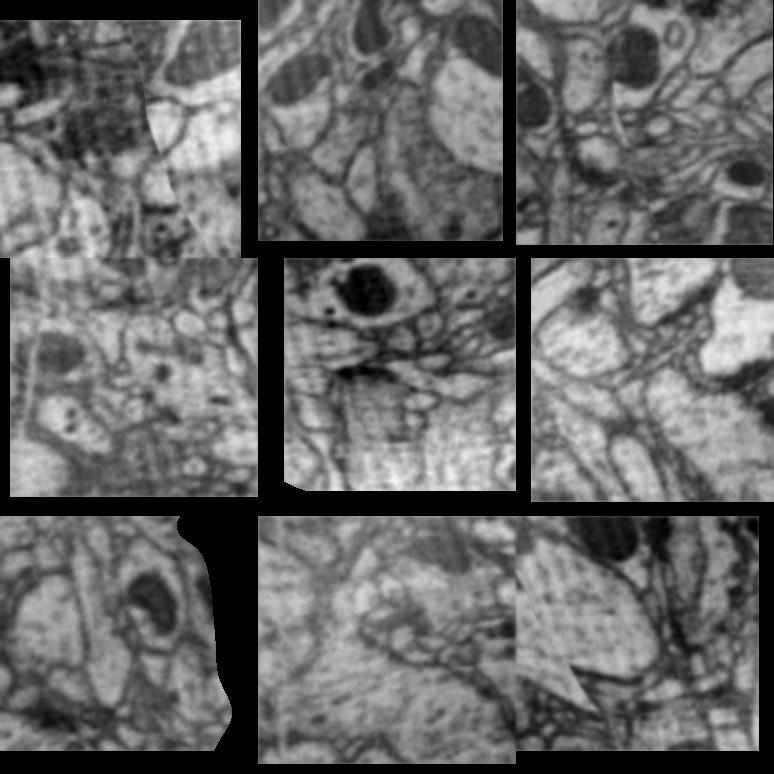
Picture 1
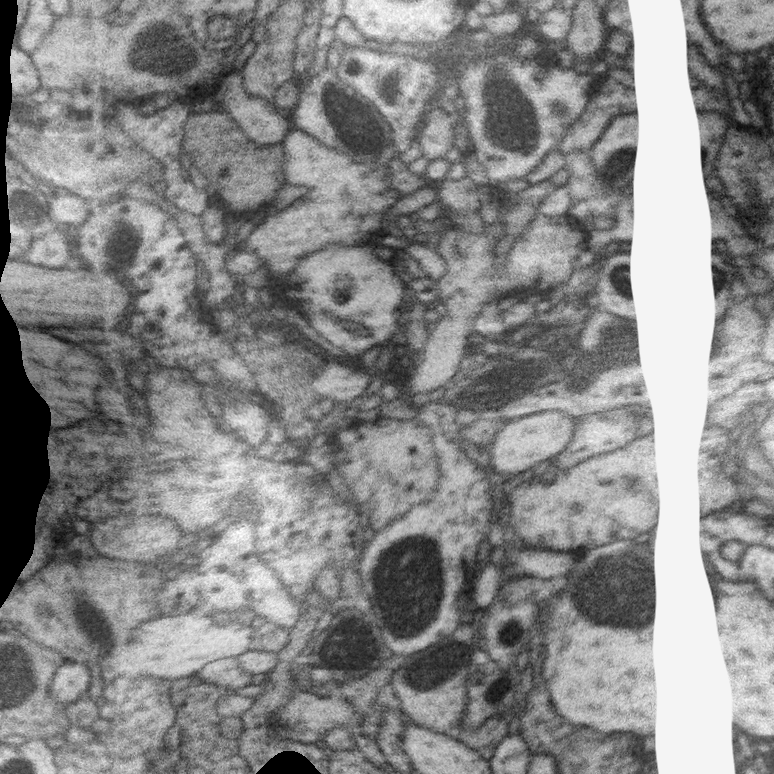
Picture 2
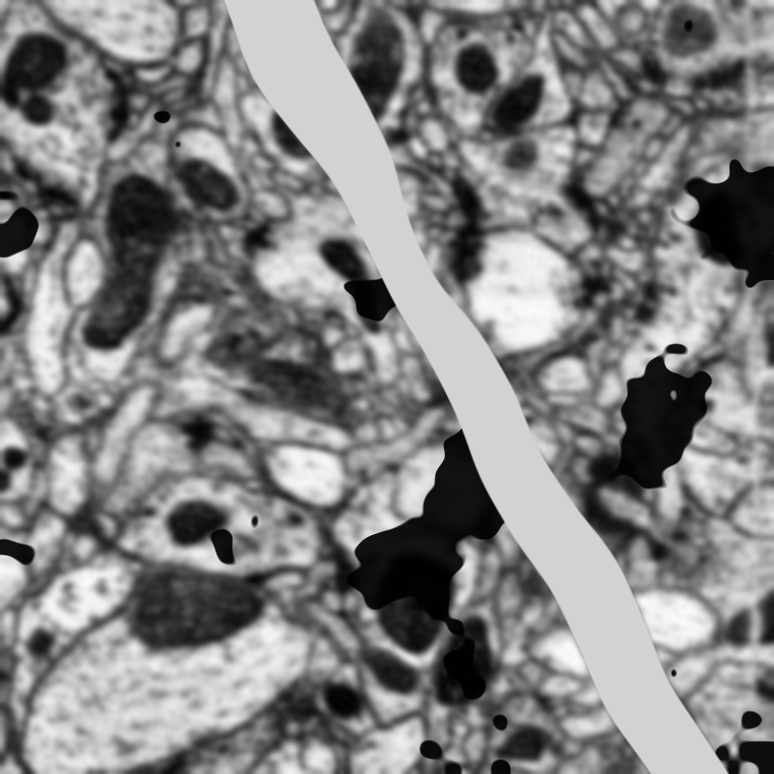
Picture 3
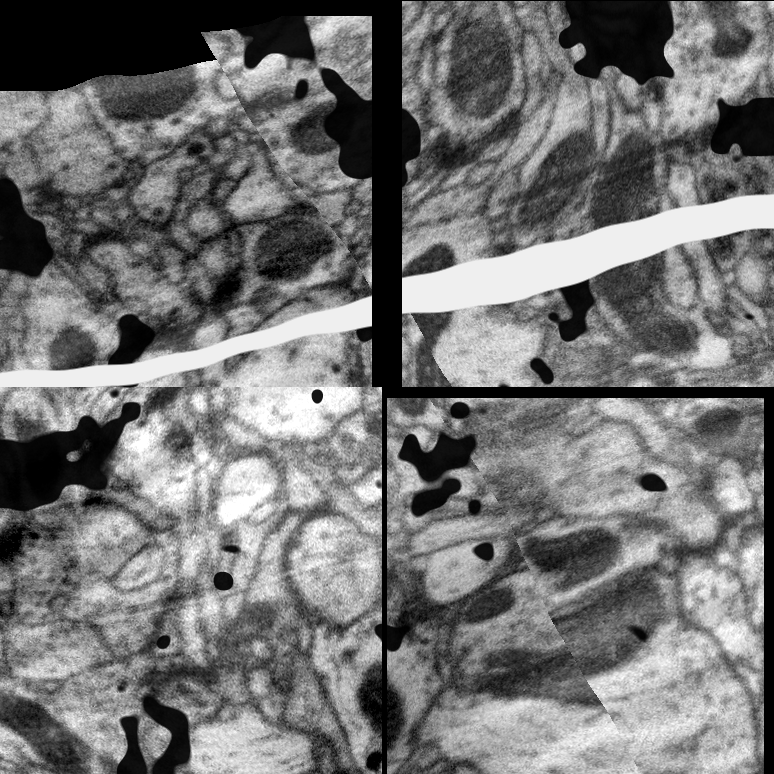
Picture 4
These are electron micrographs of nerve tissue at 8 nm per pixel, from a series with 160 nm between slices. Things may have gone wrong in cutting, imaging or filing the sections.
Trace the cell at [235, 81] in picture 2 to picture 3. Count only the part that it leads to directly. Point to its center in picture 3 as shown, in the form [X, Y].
[590, 128]

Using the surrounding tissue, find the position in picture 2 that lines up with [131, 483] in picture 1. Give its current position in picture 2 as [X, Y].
[211, 296]

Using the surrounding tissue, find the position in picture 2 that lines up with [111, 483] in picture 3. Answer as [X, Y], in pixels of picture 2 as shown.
[747, 448]

